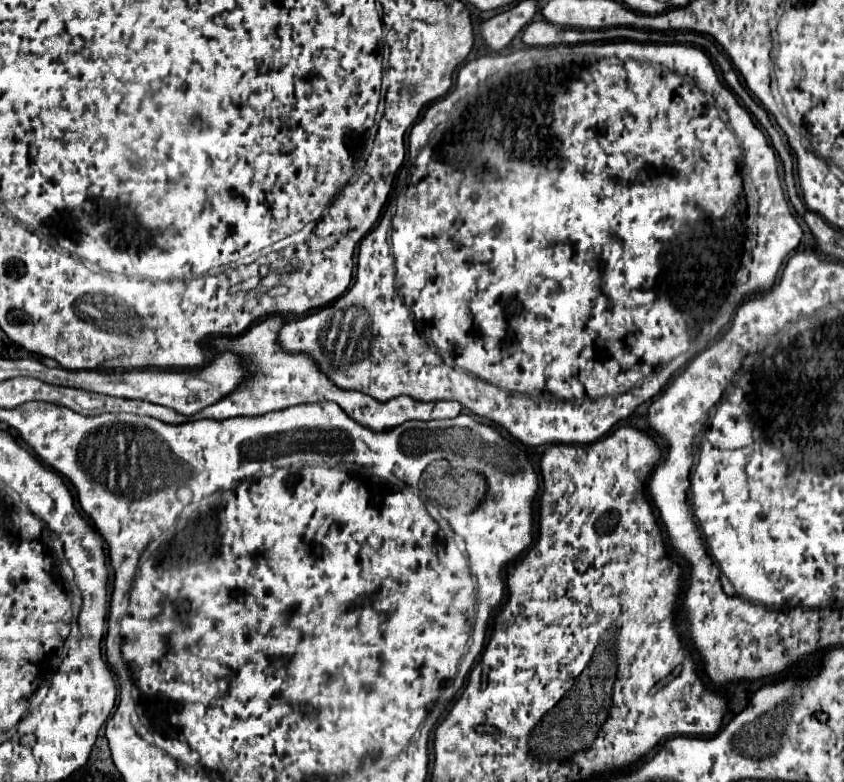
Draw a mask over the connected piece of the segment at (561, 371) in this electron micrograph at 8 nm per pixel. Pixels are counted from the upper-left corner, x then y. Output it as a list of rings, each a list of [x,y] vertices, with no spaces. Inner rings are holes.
[[[618,41],[618,43],[612,43],[612,42],[608,42],[608,43],[602,43],[602,44],[600,44],[600,53],[599,53],[599,52],[598,52],[598,53],[597,53],[597,54],[596,54],[596,55],[590,55],[590,45],[572,45],[572,47],[570,47],[570,45],[560,45],[560,47],[556,47],[556,49],[554,49],[554,51],[552,51],[552,53],[554,53],[554,55],[552,55],[552,57],[542,57],[542,59],[540,59],[540,57],[537,57],[537,56],[536,56],[536,55],[537,55],[537,51],[539,51],[539,50],[544,50],[544,49],[542,49],[542,48],[541,48],[541,47],[526,47],[526,48],[524,48],[524,49],[521,49],[521,50],[517,50],[517,51],[513,51],[513,52],[511,52],[511,53],[510,53],[510,54],[507,54],[507,55],[502,55],[502,54],[496,54],[496,55],[486,55],[486,56],[482,56],[482,57],[479,57],[479,58],[477,58],[477,59],[474,59],[474,60],[471,60],[471,61],[469,61],[469,62],[467,62],[467,63],[465,63],[465,64],[464,64],[464,65],[462,65],[462,66],[461,66],[461,67],[460,67],[460,68],[459,68],[459,70],[458,70],[458,72],[457,72],[457,76],[456,76],[456,83],[455,83],[455,87],[454,87],[454,89],[453,89],[453,90],[452,90],[452,92],[451,92],[451,93],[450,93],[450,94],[449,94],[449,95],[448,95],[448,96],[445,96],[445,97],[444,97],[444,99],[438,99],[438,101],[436,101],[436,103],[432,103],[432,105],[430,105],[430,107],[428,107],[428,109],[426,109],[426,113],[424,113],[424,117],[422,117],[422,119],[420,119],[420,121],[418,121],[418,123],[416,123],[416,125],[414,125],[414,127],[412,127],[412,131],[410,131],[410,134],[409,134],[409,135],[410,135],[410,136],[409,136],[409,137],[408,137],[408,142],[409,142],[409,148],[408,148],[408,152],[409,152],[409,160],[410,160],[410,161],[413,161],[413,160],[415,160],[415,158],[416,158],[416,161],[414,161],[414,165],[412,165],[412,169],[410,169],[410,175],[408,175],[408,179],[406,179],[406,187],[404,187],[404,191],[400,191],[400,193],[398,193],[398,195],[394,195],[394,201],[392,201],[392,209],[390,209],[390,215],[394,215],[394,219],[390,219],[390,217],[388,217],[388,215],[384,215],[384,217],[383,217],[383,215],[382,215],[382,217],[381,217],[381,218],[380,218],[380,223],[378,223],[378,225],[376,225],[376,227],[374,227],[374,229],[372,229],[372,231],[370,231],[370,233],[368,233],[368,235],[366,235],[366,237],[364,237],[364,239],[362,239],[362,243],[360,243],[360,251],[358,251],[358,267],[356,267],[356,279],[354,279],[354,281],[356,281],[356,283],[354,283],[354,285],[352,285],[352,287],[350,287],[350,289],[348,289],[348,293],[344,293],[344,295],[342,295],[342,297],[338,297],[338,299],[336,299],[336,301],[334,301],[334,303],[330,303],[330,305],[328,305],[328,307],[324,307],[324,309],[320,309],[320,311],[316,311],[316,313],[312,313],[312,315],[308,315],[308,317],[304,317],[304,319],[298,319],[298,321],[290,321],[290,323],[286,323],[286,325],[284,325],[284,327],[282,327],[282,329],[280,329],[280,333],[278,333],[278,345],[280,345],[280,347],[282,347],[282,349],[284,349],[284,351],[290,351],[290,353],[306,353],[306,355],[310,355],[310,357],[312,357],[312,359],[314,359],[314,361],[316,361],[316,363],[318,363],[318,367],[320,367],[320,371],[322,371],[322,373],[324,373],[324,375],[326,375],[326,377],[328,377],[328,379],[330,379],[330,381],[332,381],[332,383],[334,383],[334,385],[336,385],[336,387],[340,387],[340,389],[344,389],[344,391],[360,391],[360,393],[366,393],[366,395],[370,395],[370,397],[374,397],[374,399],[376,399],[376,401],[388,401],[388,399],[392,399],[392,397],[398,397],[398,395],[408,395],[408,397],[414,397],[414,399],[418,399],[418,401],[438,401],[438,399],[454,399],[454,401],[458,401],[458,403],[460,403],[460,405],[464,405],[464,407],[466,407],[466,409],[470,409],[470,411],[472,411],[472,413],[474,413],[474,415],[480,415],[480,417],[486,417],[486,419],[490,419],[490,421],[494,421],[494,423],[498,423],[498,425],[502,425],[502,427],[504,427],[504,429],[508,429],[508,433],[510,433],[510,435],[512,435],[512,437],[516,437],[516,439],[520,439],[520,441],[522,441],[522,443],[524,443],[524,445],[528,445],[528,447],[536,447],[536,445],[556,445],[556,443],[574,443],[574,445],[588,445],[588,443],[594,443],[594,441],[596,441],[596,439],[600,439],[600,437],[604,437],[604,435],[606,435],[606,433],[608,433],[608,431],[610,431],[610,429],[612,429],[612,425],[614,425],[614,423],[616,423],[616,421],[620,421],[620,419],[626,419],[626,417],[628,417],[628,415],[630,415],[630,413],[632,413],[632,411],[634,411],[634,409],[636,409],[636,407],[638,407],[638,405],[640,405],[640,403],[644,403],[644,401],[648,401],[648,399],[652,399],[652,397],[654,397],[654,395],[656,395],[656,393],[660,393],[660,389],[662,389],[662,387],[664,387],[664,385],[666,385],[666,383],[668,383],[668,379],[670,379],[670,377],[672,377],[672,375],[674,375],[674,373],[676,373],[676,371],[678,371],[678,369],[680,369],[680,367],[682,367],[682,365],[686,365],[686,363],[688,363],[688,361],[690,361],[690,359],[692,359],[692,357],[694,357],[694,355],[696,355],[696,353],[698,353],[698,351],[704,351],[704,349],[706,349],[706,347],[708,347],[708,345],[710,345],[710,341],[712,341],[712,339],[716,339],[716,335],[718,335],[718,333],[720,333],[720,329],[722,329],[722,327],[724,327],[724,325],[728,325],[728,323],[730,323],[730,317],[732,317],[732,315],[734,315],[734,309],[737,309],[737,307],[738,307],[738,306],[739,306],[739,305],[740,305],[740,304],[739,304],[739,303],[740,303],[740,302],[736,302],[736,300],[735,300],[735,301],[734,301],[734,302],[731,302],[731,301],[729,301],[729,300],[730,300],[730,297],[729,297],[729,293],[730,293],[730,291],[734,291],[734,289],[738,289],[738,287],[740,287],[740,285],[742,285],[742,283],[746,283],[746,285],[744,285],[744,295],[754,295],[754,293],[758,293],[758,291],[764,291],[764,289],[770,289],[770,287],[772,287],[772,285],[774,285],[774,281],[776,281],[776,277],[778,277],[778,271],[780,271],[780,267],[782,267],[782,263],[784,263],[784,259],[786,259],[786,255],[788,255],[788,253],[790,253],[790,251],[794,251],[794,249],[796,249],[796,247],[798,247],[798,243],[800,243],[800,239],[802,239],[802,229],[800,229],[800,225],[798,225],[798,221],[796,221],[796,219],[794,219],[794,215],[792,215],[792,213],[790,213],[790,207],[788,207],[788,203],[786,203],[786,197],[784,197],[784,191],[782,191],[782,185],[780,185],[780,177],[778,177],[778,159],[776,159],[776,153],[774,153],[774,149],[772,149],[772,147],[770,147],[770,145],[768,145],[768,141],[766,141],[766,137],[764,137],[764,133],[762,133],[762,131],[760,131],[760,129],[758,129],[758,127],[756,127],[756,125],[754,125],[754,121],[752,121],[752,115],[750,115],[750,113],[748,113],[748,111],[746,111],[746,109],[744,109],[744,107],[742,107],[742,105],[738,105],[738,101],[736,101],[736,97],[734,97],[734,95],[732,95],[732,93],[730,93],[730,91],[728,91],[728,89],[726,89],[726,87],[724,87],[724,83],[722,83],[722,81],[720,81],[720,77],[718,77],[718,73],[716,73],[716,69],[714,69],[714,65],[712,65],[712,61],[710,61],[710,57],[708,57],[708,55],[706,55],[706,53],[704,53],[704,51],[702,51],[702,49],[698,49],[698,47],[694,47],[694,45],[687,45],[687,44],[680,44],[680,43],[673,43],[673,44],[666,44],[666,43],[645,43],[645,45],[644,45],[644,43],[637,43],[637,42],[632,42],[632,41]],[[436,133],[437,133],[437,134],[438,134],[438,133],[439,133],[439,134],[442,134],[442,137],[440,137],[440,141],[438,141],[438,139],[436,139],[436,138],[435,138],[435,135],[436,135]],[[750,189],[752,189],[752,191],[754,191],[754,193],[750,193],[750,197],[752,197],[752,205],[750,205],[750,209],[754,209],[754,205],[756,205],[756,209],[754,209],[754,210],[755,210],[755,211],[756,211],[756,212],[754,212],[754,219],[750,219],[750,221],[752,221],[752,229],[750,229],[750,236],[754,236],[754,237],[753,237],[753,239],[755,239],[755,234],[756,234],[756,233],[757,233],[757,229],[758,229],[758,235],[756,235],[756,239],[755,239],[755,246],[756,246],[756,247],[755,247],[755,246],[754,246],[754,249],[752,249],[752,250],[751,250],[751,251],[750,251],[750,258],[751,258],[751,263],[750,263],[750,265],[749,265],[749,267],[748,267],[748,255],[746,255],[746,259],[744,259],[744,261],[742,261],[742,259],[740,259],[740,257],[736,257],[736,255],[742,255],[742,251],[746,251],[746,249],[744,249],[744,243],[746,243],[746,241],[748,241],[748,227],[746,227],[746,225],[744,225],[744,221],[746,221],[746,211],[748,211],[748,205],[746,205],[746,195],[748,195],[748,191],[750,191]],[[686,241],[688,241],[688,243],[690,243],[690,245],[696,245],[696,247],[692,247],[692,251],[686,251]],[[690,253],[696,253],[696,255],[700,255],[700,253],[702,253],[702,263],[704,263],[704,267],[694,267],[694,259],[690,259]],[[712,267],[722,267],[722,279],[724,279],[724,283],[720,283],[720,289],[718,289],[718,287],[716,287],[716,285],[714,285],[714,269],[712,269]]]

